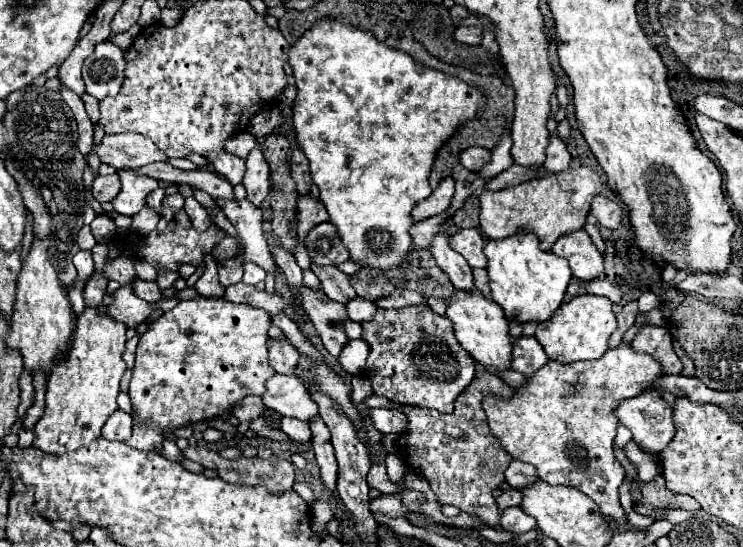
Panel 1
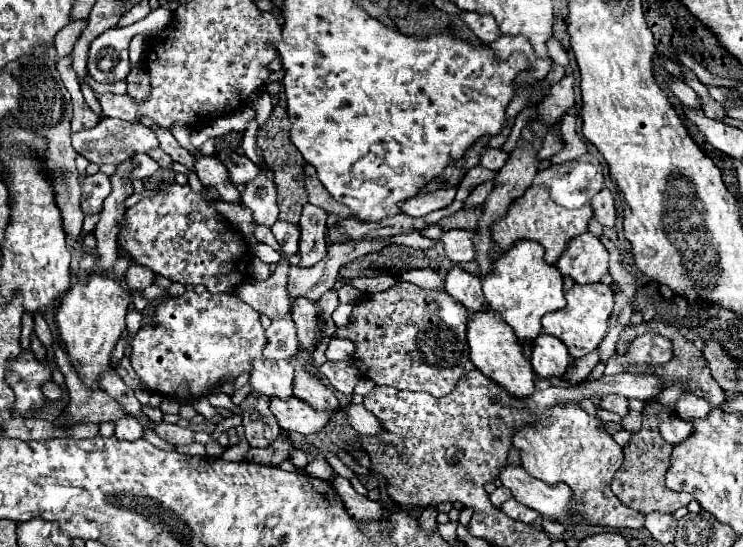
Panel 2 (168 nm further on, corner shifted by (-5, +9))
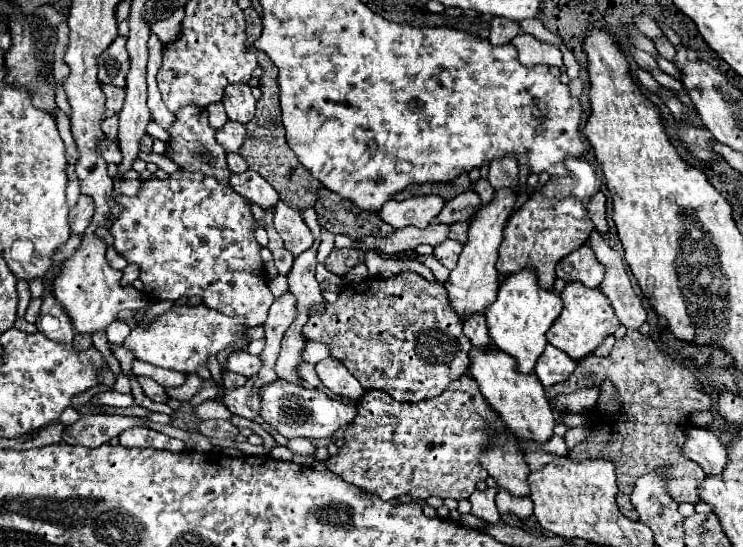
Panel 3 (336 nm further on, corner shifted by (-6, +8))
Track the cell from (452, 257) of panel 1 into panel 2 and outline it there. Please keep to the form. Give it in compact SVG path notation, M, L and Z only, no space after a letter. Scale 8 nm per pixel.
M453 264L449 274L447 274L445 292L451 294L455 300L459 300L471 314L481 312L485 306L481 280L477 276L467 274L465 270L457 268L457 264Z

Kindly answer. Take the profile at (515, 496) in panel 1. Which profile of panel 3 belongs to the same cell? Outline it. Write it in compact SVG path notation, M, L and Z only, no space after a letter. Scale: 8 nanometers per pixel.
M488 487L484 491L474 491L470 495L470 503L472 503L472 515L488 521L488 523L500 523L502 517L496 509L494 497L498 493L498 487Z

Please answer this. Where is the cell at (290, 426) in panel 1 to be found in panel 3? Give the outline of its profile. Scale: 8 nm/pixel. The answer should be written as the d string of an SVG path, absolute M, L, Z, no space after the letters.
M276 379L274 383L262 385L260 389L260 415L262 419L278 431L282 437L330 437L336 429L342 425L348 425L356 415L356 405L346 405L338 399L326 397L320 389L306 389L306 387L294 387L294 383L282 383L282 379Z

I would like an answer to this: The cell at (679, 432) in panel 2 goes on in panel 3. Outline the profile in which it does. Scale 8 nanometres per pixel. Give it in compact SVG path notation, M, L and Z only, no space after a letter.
M690 427L686 431L686 441L680 445L680 451L696 461L704 471L722 471L726 465L726 447L712 429Z

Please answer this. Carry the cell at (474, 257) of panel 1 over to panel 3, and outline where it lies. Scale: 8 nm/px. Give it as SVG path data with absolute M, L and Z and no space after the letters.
M446 239L446 241L442 241L440 245L434 247L434 255L436 255L438 261L440 261L444 267L448 267L448 269L454 269L454 267L456 267L460 251L462 251L462 243L452 241L452 239Z

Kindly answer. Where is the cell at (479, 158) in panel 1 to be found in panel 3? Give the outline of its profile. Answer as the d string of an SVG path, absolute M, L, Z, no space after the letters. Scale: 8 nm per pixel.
M506 155L500 159L494 159L490 163L490 171L488 171L488 181L494 189L502 189L502 187L518 187L518 161L514 161L516 157Z

